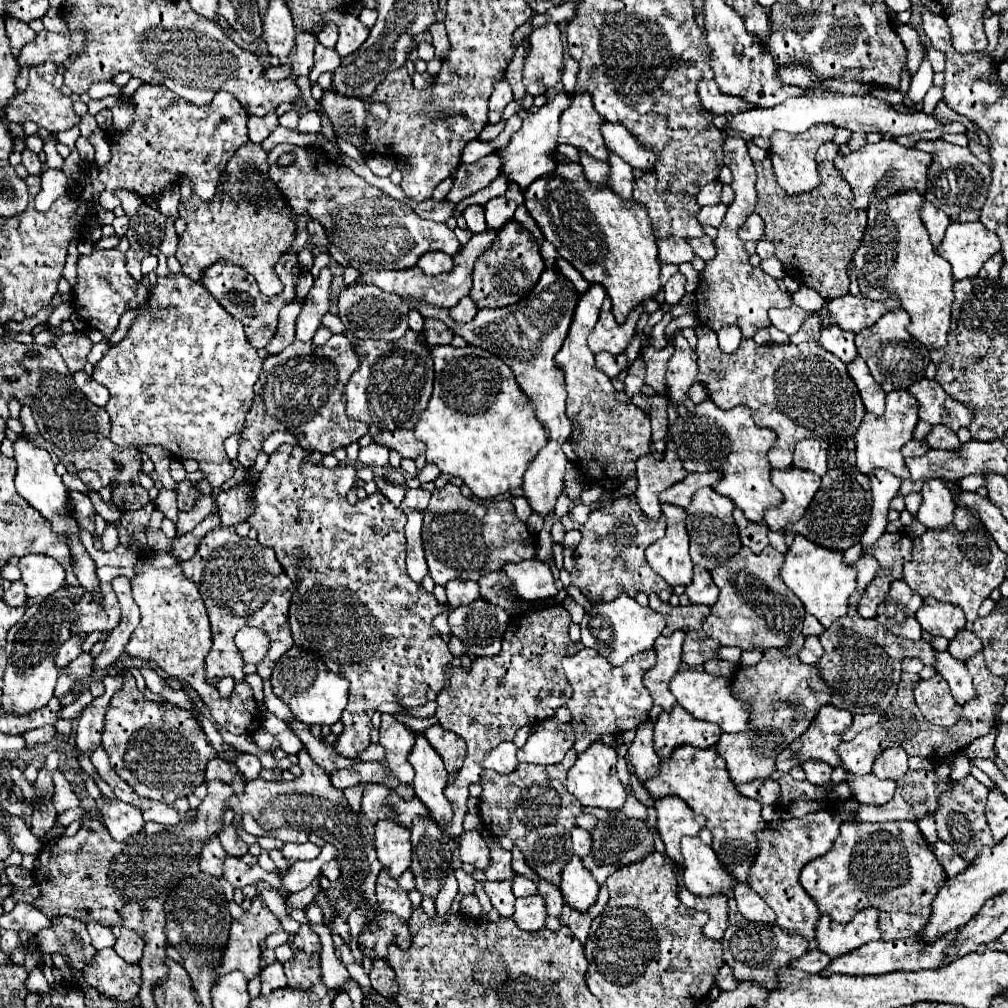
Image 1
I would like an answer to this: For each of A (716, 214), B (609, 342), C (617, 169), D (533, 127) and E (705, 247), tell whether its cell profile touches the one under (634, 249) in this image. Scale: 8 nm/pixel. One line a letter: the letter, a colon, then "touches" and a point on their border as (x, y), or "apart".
A: apart
B: touches (628, 313)
C: touches (618, 194)
D: touches (545, 175)
E: apart

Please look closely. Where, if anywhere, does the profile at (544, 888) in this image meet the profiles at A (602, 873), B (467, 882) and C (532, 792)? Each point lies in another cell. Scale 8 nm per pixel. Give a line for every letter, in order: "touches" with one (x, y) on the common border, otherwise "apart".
A: apart
B: apart
C: touches (549, 883)

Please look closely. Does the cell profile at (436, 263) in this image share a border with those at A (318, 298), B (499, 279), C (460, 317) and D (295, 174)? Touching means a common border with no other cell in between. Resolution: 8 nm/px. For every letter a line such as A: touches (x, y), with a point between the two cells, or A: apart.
A: apart
B: apart
C: apart
D: touches (434, 250)

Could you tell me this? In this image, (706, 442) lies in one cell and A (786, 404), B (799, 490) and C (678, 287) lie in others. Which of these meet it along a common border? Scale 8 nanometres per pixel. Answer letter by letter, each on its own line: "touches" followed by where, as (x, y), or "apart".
A: touches (754, 423)
B: touches (779, 490)
C: apart

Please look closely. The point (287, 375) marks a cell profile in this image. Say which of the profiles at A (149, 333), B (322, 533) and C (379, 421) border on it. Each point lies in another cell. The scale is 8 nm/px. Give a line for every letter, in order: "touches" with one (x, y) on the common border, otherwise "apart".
A: touches (253, 395)
B: touches (303, 449)
C: touches (344, 390)

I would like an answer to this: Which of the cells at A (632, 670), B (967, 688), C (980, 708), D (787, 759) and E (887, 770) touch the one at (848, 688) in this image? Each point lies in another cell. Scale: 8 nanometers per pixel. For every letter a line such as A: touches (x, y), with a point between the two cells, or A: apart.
A: apart
B: touches (933, 657)
C: touches (894, 696)
D: touches (842, 708)
E: apart

